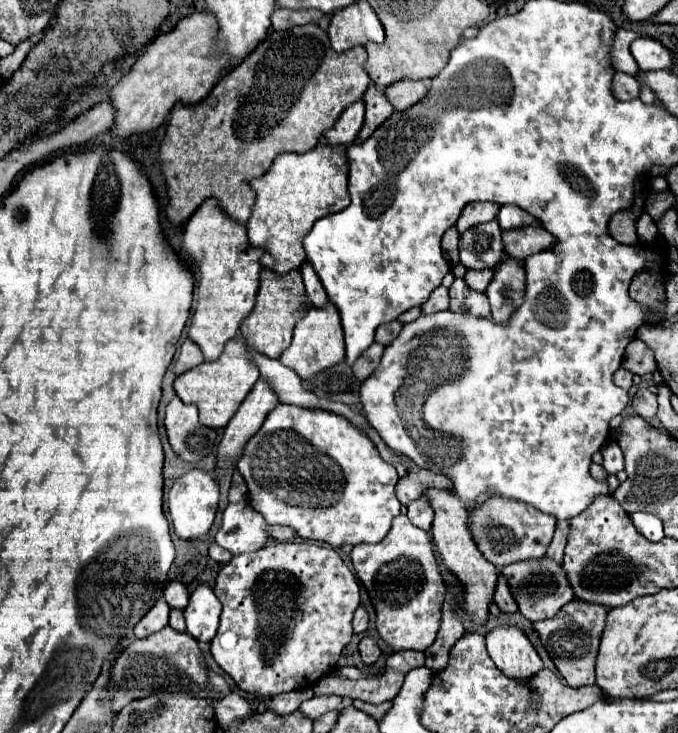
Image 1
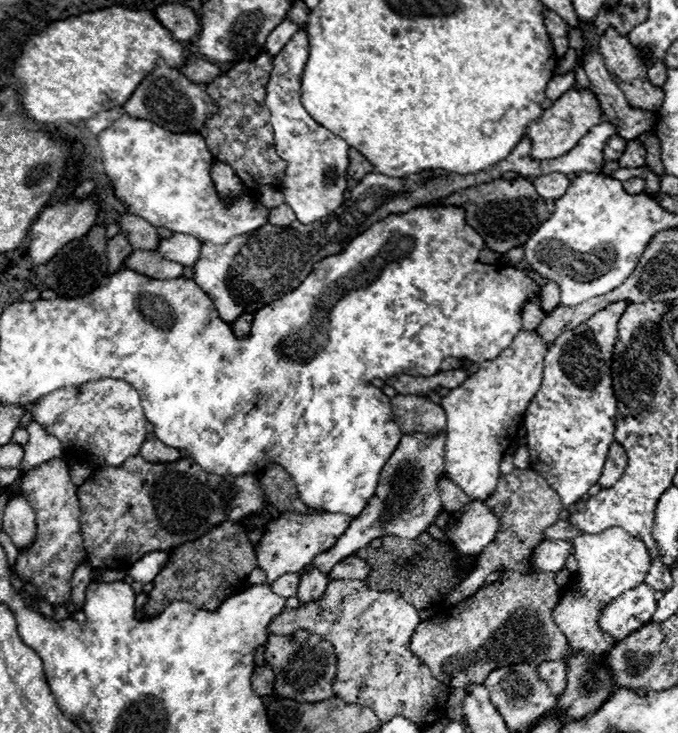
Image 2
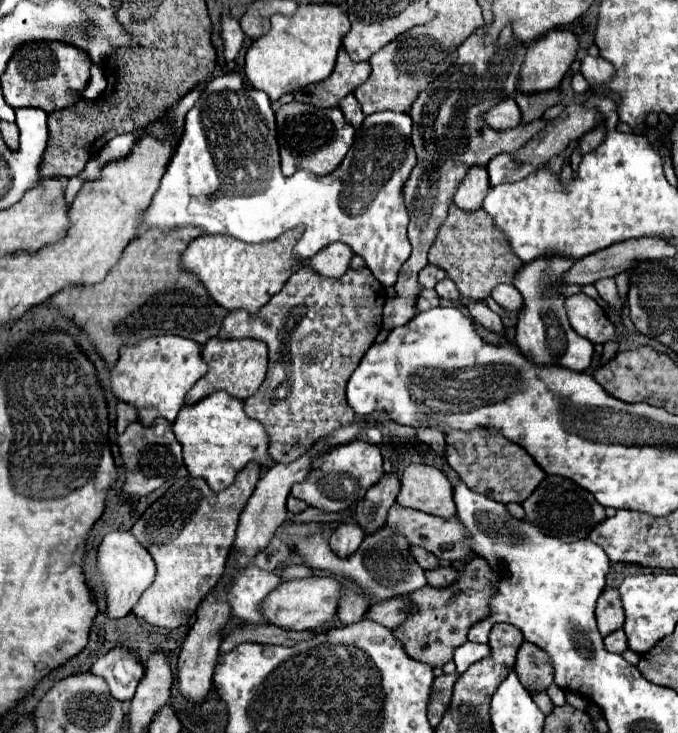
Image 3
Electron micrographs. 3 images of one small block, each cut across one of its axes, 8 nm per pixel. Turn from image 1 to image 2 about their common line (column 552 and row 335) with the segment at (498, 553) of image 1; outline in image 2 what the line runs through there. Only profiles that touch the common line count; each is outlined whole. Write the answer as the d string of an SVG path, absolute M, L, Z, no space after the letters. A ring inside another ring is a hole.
M520 330L514 342L494 362L482 362L478 372L468 376L462 386L450 390L440 406L446 412L444 470L472 500L486 500L500 478L498 464L508 446L516 442L524 412L540 388L544 356L548 348L534 332Z

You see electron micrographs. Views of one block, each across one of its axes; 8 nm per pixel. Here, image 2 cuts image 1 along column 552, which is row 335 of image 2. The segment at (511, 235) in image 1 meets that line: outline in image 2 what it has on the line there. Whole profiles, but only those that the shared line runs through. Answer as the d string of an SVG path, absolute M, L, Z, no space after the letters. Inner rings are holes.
M242 314L240 318L236 318L234 322L232 322L232 330L234 330L234 334L240 338L240 336L246 336L248 332L250 332L250 326L252 326L252 314Z

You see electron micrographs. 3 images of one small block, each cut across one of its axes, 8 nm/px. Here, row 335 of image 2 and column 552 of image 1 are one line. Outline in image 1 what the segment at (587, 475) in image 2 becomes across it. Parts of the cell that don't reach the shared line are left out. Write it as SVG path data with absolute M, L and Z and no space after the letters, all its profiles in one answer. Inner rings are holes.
M538 558L538 560L524 560L524 562L514 562L502 568L502 574L508 578L512 596L520 608L520 612L524 614L524 618L536 622L536 620L544 620L544 618L554 618L560 608L568 602L574 600L572 588L568 584L566 572L562 570L560 564L548 560L548 558Z

